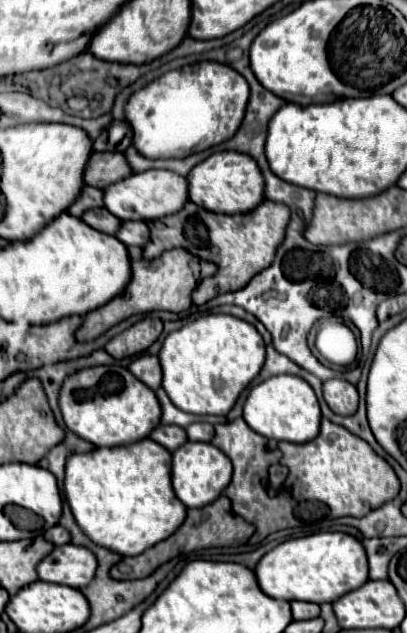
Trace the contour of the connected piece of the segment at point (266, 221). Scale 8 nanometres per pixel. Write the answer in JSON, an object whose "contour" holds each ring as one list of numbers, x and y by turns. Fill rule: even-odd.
{"contour":[[188,201,182,211,172,215,172,229,170,229,170,219,166,217,148,223,150,241,144,247,144,259,156,259,168,249,184,247,190,253,216,263,218,273,210,279,204,279,192,297,196,305,204,305,216,295,242,289,256,273,264,271,272,263,278,245,284,241,288,221,290,221,290,209,274,201,264,201,254,211,238,215,218,215]]}

